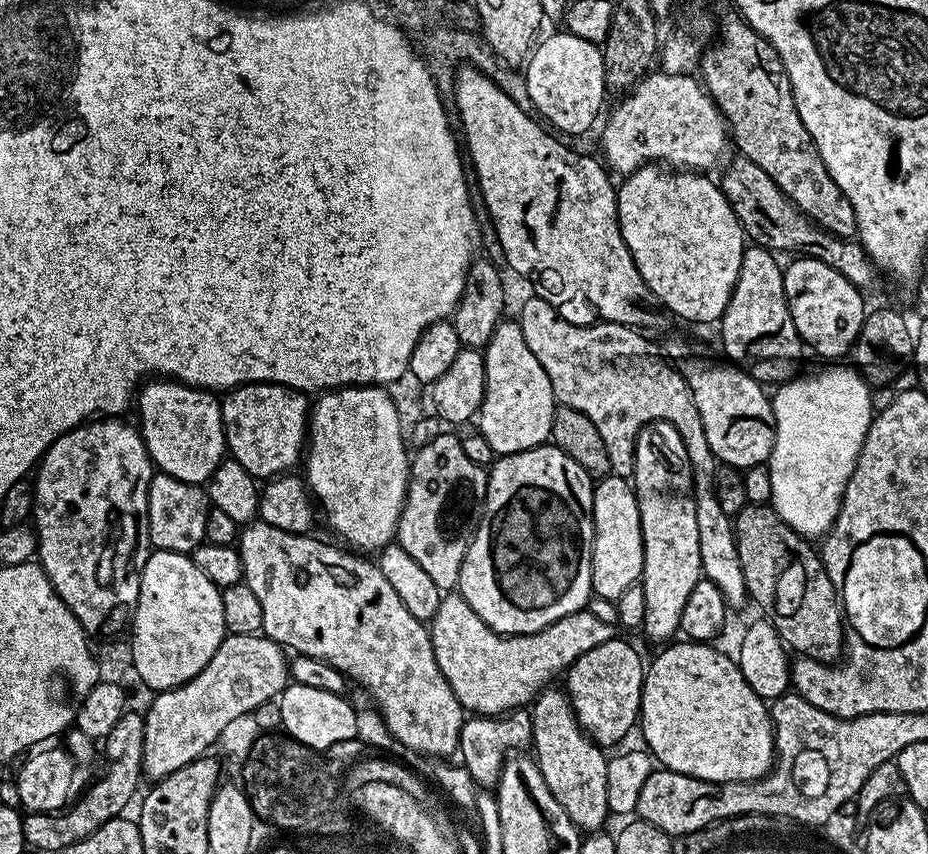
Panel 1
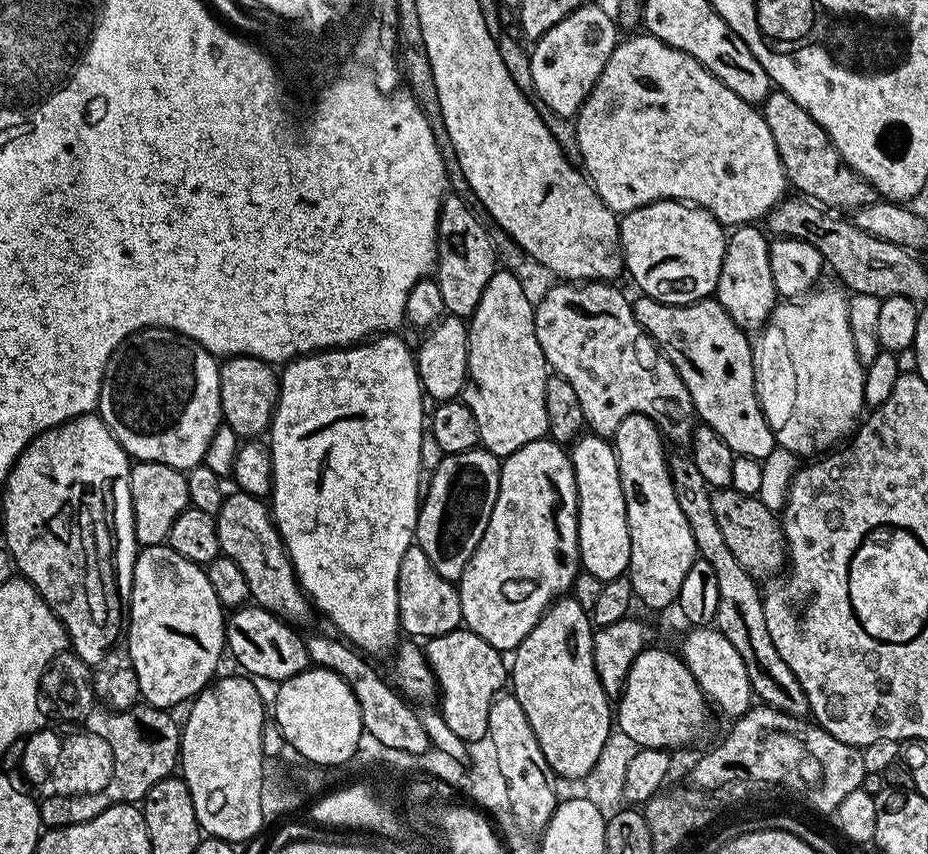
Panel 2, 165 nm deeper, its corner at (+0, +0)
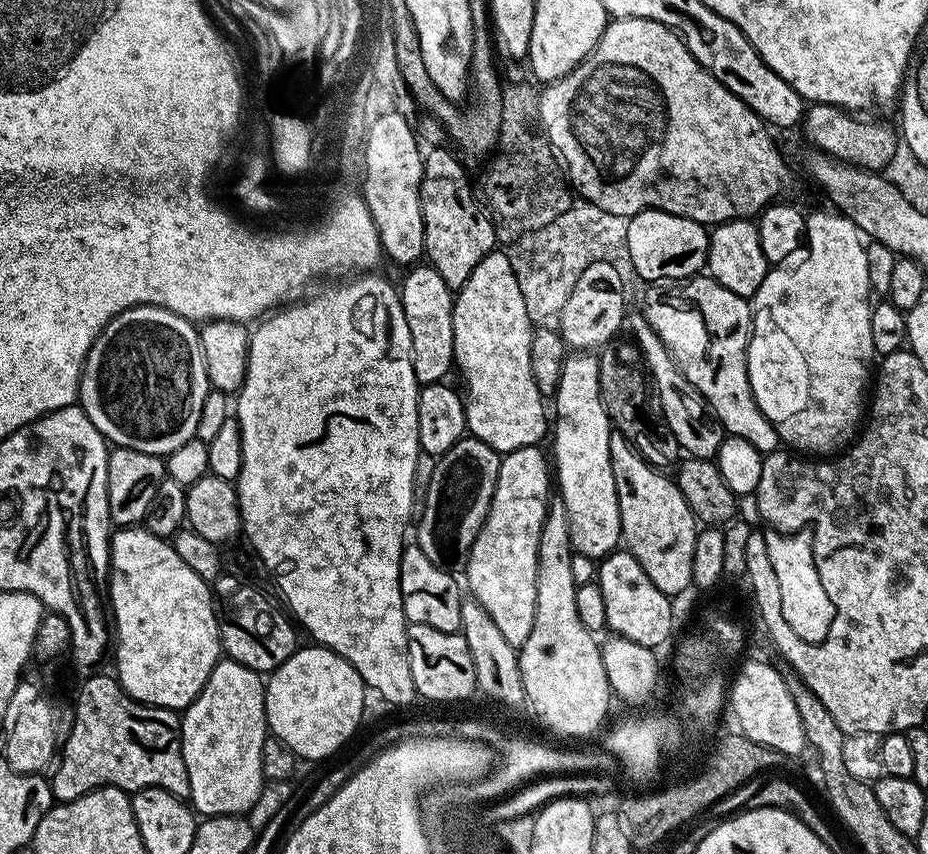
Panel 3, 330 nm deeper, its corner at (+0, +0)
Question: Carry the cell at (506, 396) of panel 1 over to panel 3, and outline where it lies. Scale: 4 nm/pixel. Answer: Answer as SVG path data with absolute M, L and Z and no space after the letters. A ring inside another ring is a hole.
M494 250L474 266L474 274L470 274L468 281L455 293L452 317L454 368L457 373L460 371L468 387L468 392L463 393L468 432L501 454L539 445L539 440L543 436L545 439L549 431L550 420L544 417L545 397L541 396L538 386L534 386L534 374L530 374L530 342L534 325L526 314L526 302L522 290L518 290L518 278L514 278L514 266L510 266L507 251Z

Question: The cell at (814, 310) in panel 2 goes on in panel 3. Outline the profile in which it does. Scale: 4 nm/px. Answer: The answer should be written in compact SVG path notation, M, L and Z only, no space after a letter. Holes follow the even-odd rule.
M835 210L809 215L804 225L804 240L804 261L797 268L769 267L762 286L758 286L755 296L751 297L750 303L755 309L751 332L784 332L800 352L806 376L802 376L798 384L806 384L806 400L798 412L790 414L788 418L780 418L775 424L776 433L789 449L824 458L851 445L866 416L866 401L870 396L870 369L874 364L870 334L874 293L870 270L866 270L866 244L860 229L854 226L854 222L850 222L850 218L841 216Z

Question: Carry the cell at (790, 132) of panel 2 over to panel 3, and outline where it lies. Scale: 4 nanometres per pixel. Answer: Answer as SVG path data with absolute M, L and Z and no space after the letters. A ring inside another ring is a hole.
M813 103L802 117L802 129L815 151L831 156L833 160L853 164L856 168L865 168L867 172L883 173L884 167L896 156L897 129L893 125L892 129L888 124L879 124L876 120L859 120L860 118L833 104Z

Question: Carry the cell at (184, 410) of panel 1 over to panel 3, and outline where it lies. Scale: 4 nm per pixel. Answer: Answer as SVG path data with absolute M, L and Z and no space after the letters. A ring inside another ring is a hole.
M139 304L118 313L92 343L80 376L78 402L109 445L167 458L178 446L196 439L202 402L206 402L209 391L197 325L165 308Z

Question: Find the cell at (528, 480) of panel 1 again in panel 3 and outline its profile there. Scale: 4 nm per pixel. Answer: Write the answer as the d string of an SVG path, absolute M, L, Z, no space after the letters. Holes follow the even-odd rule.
M539 447L519 448L507 453L501 459L498 470L498 482L494 490L492 505L488 511L488 520L472 547L468 559L466 577L471 599L477 600L485 608L486 614L494 618L502 638L519 650L530 638L534 626L534 606L536 605L536 579L538 578L538 538L542 534L544 519L548 513L548 478L550 482L550 460L540 453Z

